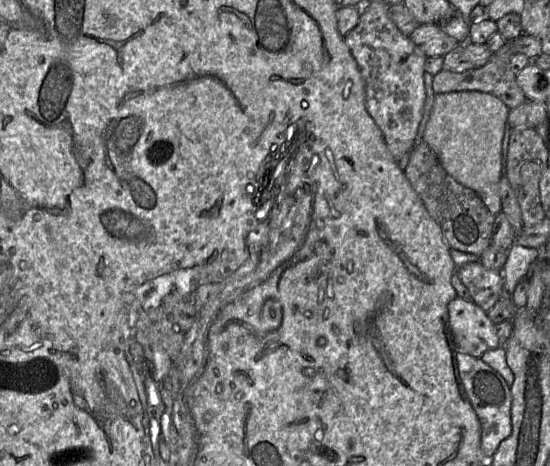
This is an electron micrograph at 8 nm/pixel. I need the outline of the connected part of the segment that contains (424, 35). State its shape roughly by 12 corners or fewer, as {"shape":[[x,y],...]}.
{"shape":[[423,24],[409,39],[427,57],[459,45],[438,24]]}

